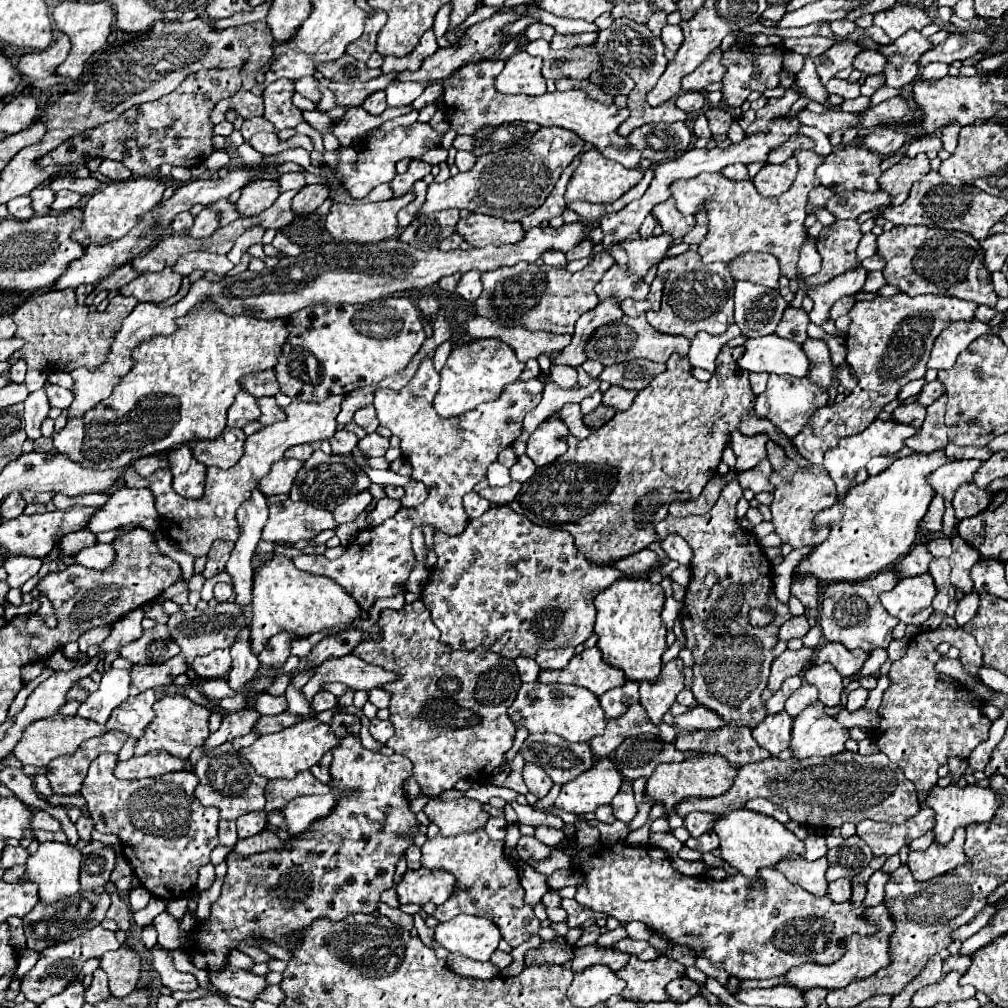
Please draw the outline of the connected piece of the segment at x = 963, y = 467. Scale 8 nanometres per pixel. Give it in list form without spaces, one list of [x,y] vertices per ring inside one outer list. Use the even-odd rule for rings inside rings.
[[[954,460],[948,462],[944,466],[940,466],[936,472],[932,472],[928,476],[930,486],[944,496],[944,500],[952,500],[954,492],[958,490],[958,486],[972,482],[974,472],[982,466],[980,460]]]

